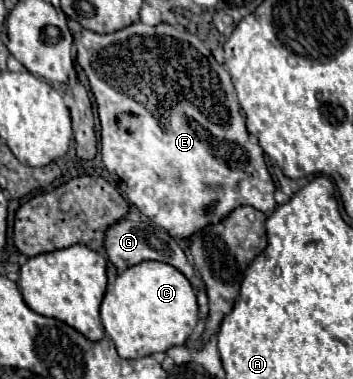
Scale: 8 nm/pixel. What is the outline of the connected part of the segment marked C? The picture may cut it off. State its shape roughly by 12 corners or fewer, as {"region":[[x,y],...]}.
{"region":[[159,261],[123,271],[101,323],[123,359],[185,345],[187,277]]}

